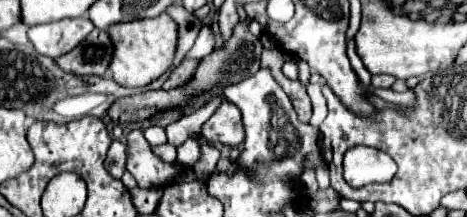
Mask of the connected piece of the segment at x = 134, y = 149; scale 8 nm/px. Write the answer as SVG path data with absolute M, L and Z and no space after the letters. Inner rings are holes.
M140 129L128 131L126 145L128 145L126 169L134 175L140 187L154 187L164 181L172 181L182 171L182 165L178 162L168 165L160 161L148 147L148 141L140 135Z

